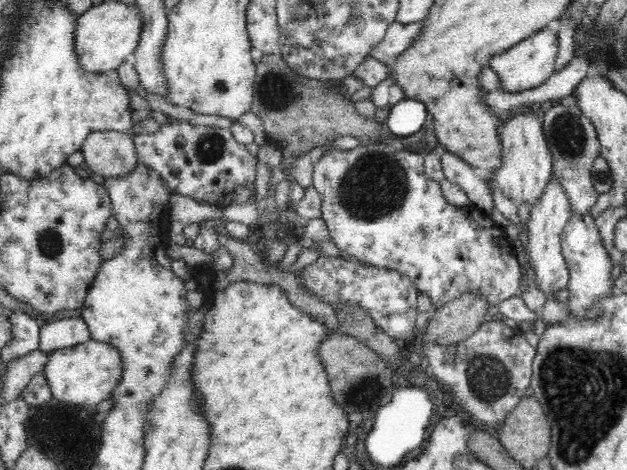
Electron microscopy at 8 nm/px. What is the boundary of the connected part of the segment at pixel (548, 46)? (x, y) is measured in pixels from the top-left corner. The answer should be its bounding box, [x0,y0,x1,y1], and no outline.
[490,25,559,93]

